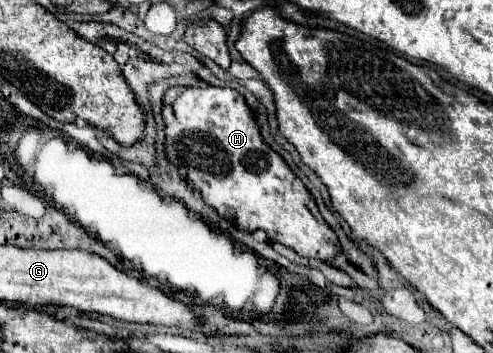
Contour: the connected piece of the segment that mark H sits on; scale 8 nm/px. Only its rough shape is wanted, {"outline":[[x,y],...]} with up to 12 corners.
{"outline":[[238,90],[164,96],[204,202],[306,258],[342,254]]}

